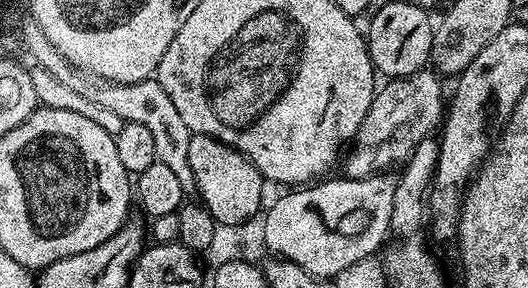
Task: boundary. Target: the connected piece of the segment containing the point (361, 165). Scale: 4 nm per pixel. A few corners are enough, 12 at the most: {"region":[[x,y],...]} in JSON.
{"region":[[433,69],[388,80],[344,160],[344,178],[405,165],[442,122]]}

